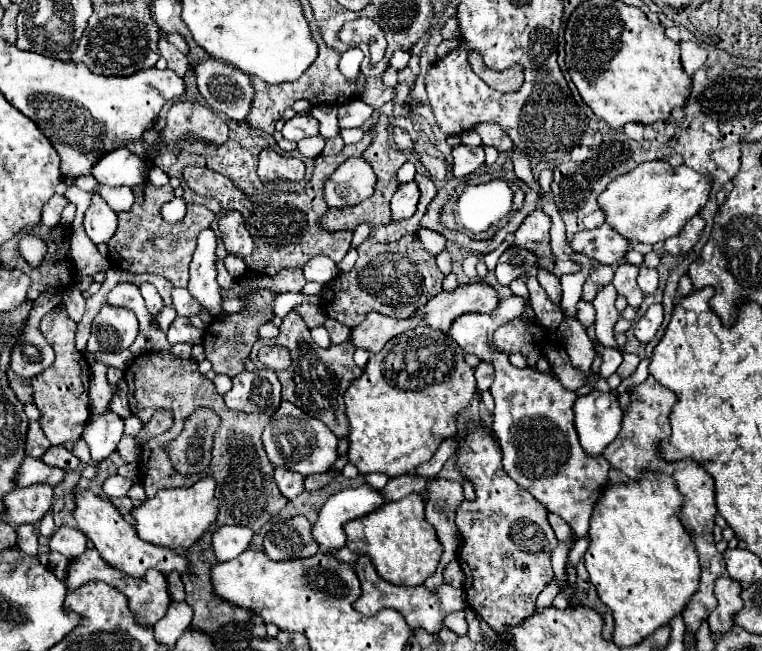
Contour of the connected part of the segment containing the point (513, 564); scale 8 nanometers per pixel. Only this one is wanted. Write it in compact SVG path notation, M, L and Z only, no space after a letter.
M482 422L470 424L470 430L466 436L460 436L460 448L458 448L458 466L462 474L474 484L476 498L464 500L460 508L456 510L456 526L462 536L462 548L460 548L460 566L466 574L464 580L464 592L468 606L496 632L508 632L508 628L520 624L526 616L532 614L534 602L538 594L544 590L544 586L552 580L552 566L550 566L550 554L556 548L558 540L554 536L554 530L548 524L548 510L530 496L524 488L520 488L502 468L502 450L490 436L490 432L484 428Z

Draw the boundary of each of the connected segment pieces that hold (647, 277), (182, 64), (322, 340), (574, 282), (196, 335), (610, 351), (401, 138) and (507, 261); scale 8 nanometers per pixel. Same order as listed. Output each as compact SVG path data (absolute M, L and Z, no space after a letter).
M640 266L640 274L638 274L638 286L644 294L654 294L658 290L658 272L656 270L648 270L644 266Z
M162 34L160 44L158 44L158 50L168 60L168 68L170 70L174 70L178 76L184 76L186 74L186 70L188 70L188 58L180 50L176 50L172 44L168 44L166 34Z
M324 326L312 328L312 338L314 338L314 342L316 342L318 346L322 346L322 348L328 348L328 346L332 346L332 340L330 340L330 336L328 336L328 330L326 330Z
M576 254L573 258L574 262L578 262L582 266L582 270L575 274L566 274L560 278L562 290L564 290L562 308L568 316L576 316L576 304L580 302L580 296L582 296L582 284L586 282L592 266L591 260L584 254Z
M176 316L174 322L168 328L168 342L174 346L178 342L188 342L188 344L198 344L202 340L202 330L194 328L188 318Z
M598 344L594 350L598 354L602 354L602 360L604 360L602 368L600 368L600 376L602 378L610 378L618 370L618 366L622 364L622 352L616 350L616 348L606 348L602 344Z
M394 128L394 142L396 142L396 146L400 148L400 150L414 150L414 140L410 138L410 134L406 132L406 130L402 130L402 128Z
M510 246L498 260L498 266L496 266L496 280L500 284L510 284L512 280L516 278L524 278L528 276L530 268L538 266L538 256L536 252L532 250L526 250L526 248L516 248L516 246Z

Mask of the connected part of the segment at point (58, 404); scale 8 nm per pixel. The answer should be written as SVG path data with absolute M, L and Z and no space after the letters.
M56 308L48 316L44 316L40 322L40 330L42 330L44 338L48 340L48 344L54 348L56 360L48 370L44 370L42 374L32 378L34 404L42 412L40 424L46 432L48 440L52 442L52 446L60 446L64 442L78 440L84 432L86 420L90 418L90 410L88 410L90 366L88 366L86 358L82 356L82 352L76 350L76 344L74 344L76 322L68 320L68 314L64 312L64 308Z

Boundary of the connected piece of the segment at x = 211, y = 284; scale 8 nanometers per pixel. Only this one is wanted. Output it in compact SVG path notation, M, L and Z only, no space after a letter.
M206 228L198 236L198 246L190 264L188 290L216 318L216 316L226 316L228 312L222 310L220 286L216 282L216 268L214 268L214 260L216 260L214 250L216 250L216 236L210 228Z

